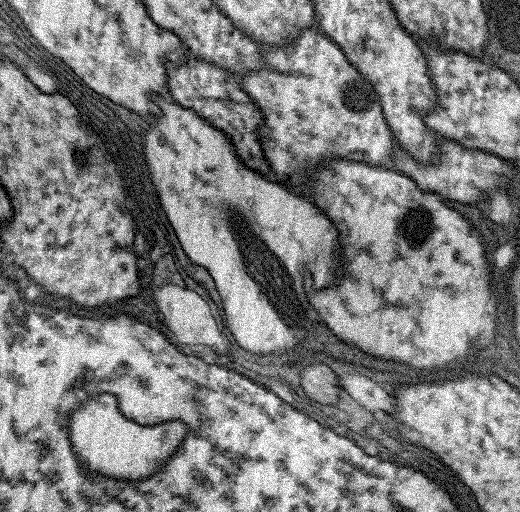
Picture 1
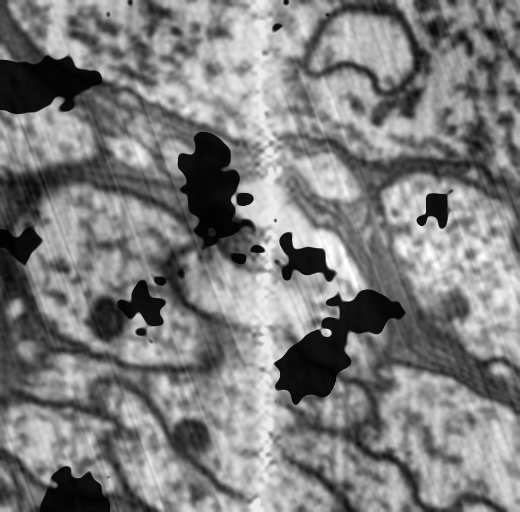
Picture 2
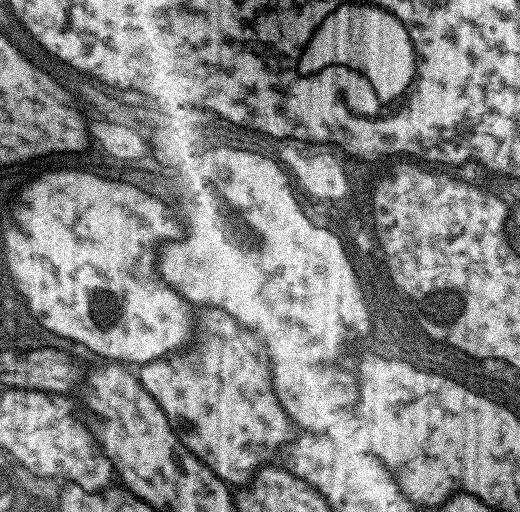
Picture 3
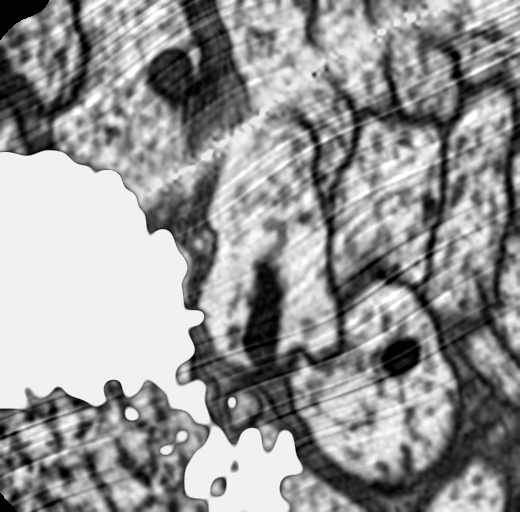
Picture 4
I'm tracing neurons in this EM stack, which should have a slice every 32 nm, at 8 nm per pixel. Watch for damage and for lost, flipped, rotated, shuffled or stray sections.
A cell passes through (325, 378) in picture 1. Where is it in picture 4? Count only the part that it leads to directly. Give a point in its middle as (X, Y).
(244, 406)

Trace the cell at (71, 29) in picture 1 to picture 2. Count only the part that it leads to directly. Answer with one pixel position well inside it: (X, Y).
(455, 445)

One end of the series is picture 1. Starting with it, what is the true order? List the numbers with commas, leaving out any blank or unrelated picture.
1, 2, 3, 4

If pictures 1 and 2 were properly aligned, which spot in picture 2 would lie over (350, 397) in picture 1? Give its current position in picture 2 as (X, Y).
(149, 147)

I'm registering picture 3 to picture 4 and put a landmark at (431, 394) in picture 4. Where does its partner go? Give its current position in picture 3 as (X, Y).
(54, 300)

